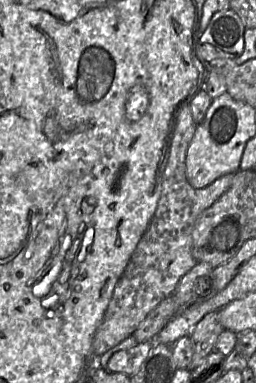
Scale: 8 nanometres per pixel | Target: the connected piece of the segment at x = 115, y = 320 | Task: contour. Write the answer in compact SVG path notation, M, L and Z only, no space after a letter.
M190 104L183 105L177 112L174 128L169 142L168 157L164 170L162 191L157 209L146 232L138 243L124 273L117 282L106 313L93 339L93 351L98 359L102 354L131 336L146 316L157 307L162 300L171 296L180 279L197 263L192 254L193 229L198 216L210 207L231 186L235 174L226 174L205 188L194 188L186 176L186 154L196 131L197 124L192 118Z

